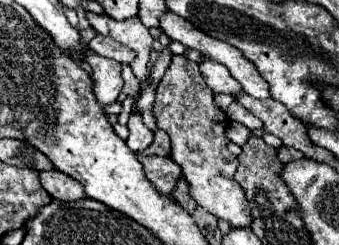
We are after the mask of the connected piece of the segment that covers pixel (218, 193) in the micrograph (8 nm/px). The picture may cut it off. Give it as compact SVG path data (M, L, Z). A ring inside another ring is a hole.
M174 56L170 68L166 70L160 86L156 88L156 100L152 106L156 118L156 128L164 130L172 142L170 158L182 168L184 180L190 186L192 198L212 212L216 218L230 222L230 226L250 226L250 206L234 180L238 158L228 152L226 114L214 104L214 92L206 86L200 76L198 64L184 56Z

